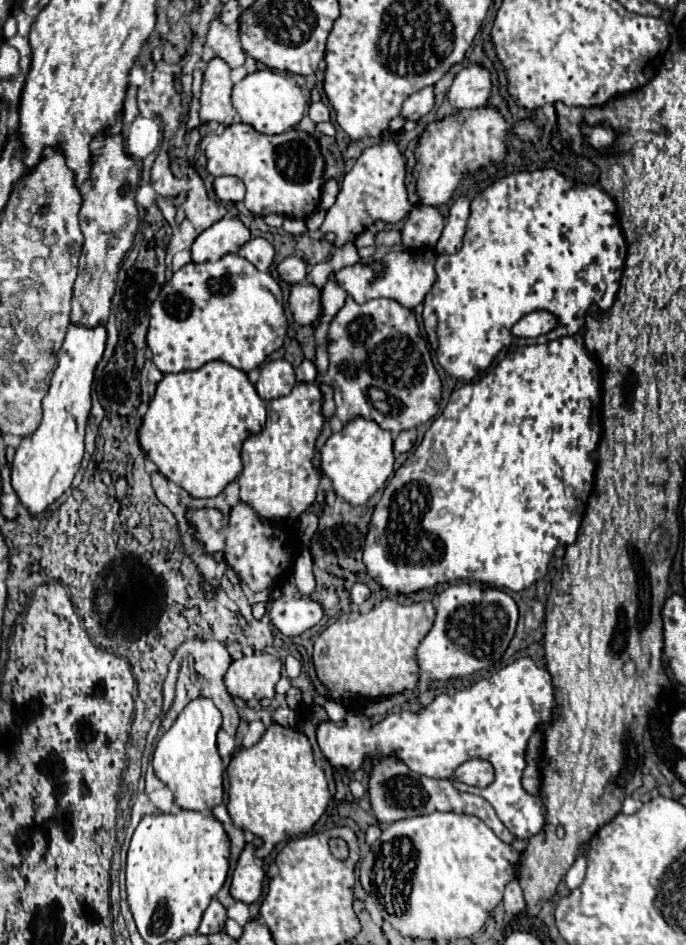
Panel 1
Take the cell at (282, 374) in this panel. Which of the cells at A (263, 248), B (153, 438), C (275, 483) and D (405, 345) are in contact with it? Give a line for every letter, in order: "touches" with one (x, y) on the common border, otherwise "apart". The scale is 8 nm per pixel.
A: apart
B: touches (258, 394)
C: touches (284, 395)
D: apart

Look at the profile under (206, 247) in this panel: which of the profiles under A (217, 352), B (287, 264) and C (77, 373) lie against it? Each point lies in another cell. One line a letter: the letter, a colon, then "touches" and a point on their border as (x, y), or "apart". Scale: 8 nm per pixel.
A: touches (215, 260)
B: apart
C: apart

